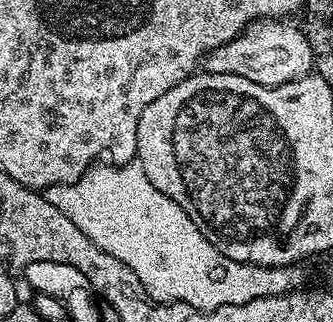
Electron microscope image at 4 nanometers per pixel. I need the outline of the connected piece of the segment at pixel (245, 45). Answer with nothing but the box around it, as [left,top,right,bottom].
[203,20,314,86]

